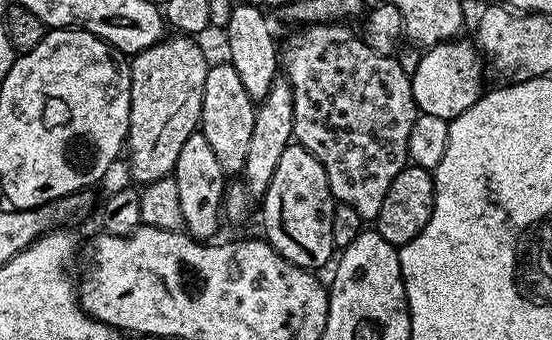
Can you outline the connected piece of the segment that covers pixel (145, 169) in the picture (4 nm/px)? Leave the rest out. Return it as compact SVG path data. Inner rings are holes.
M174 33L129 60L130 124L124 151L127 156L130 154L130 175L135 179L135 184L145 185L167 178L173 172L176 157L180 157L180 148L184 141L188 141L188 137L192 137L192 133L199 130L204 101L204 77L208 77L211 64L206 63L206 55L198 42L197 38Z

